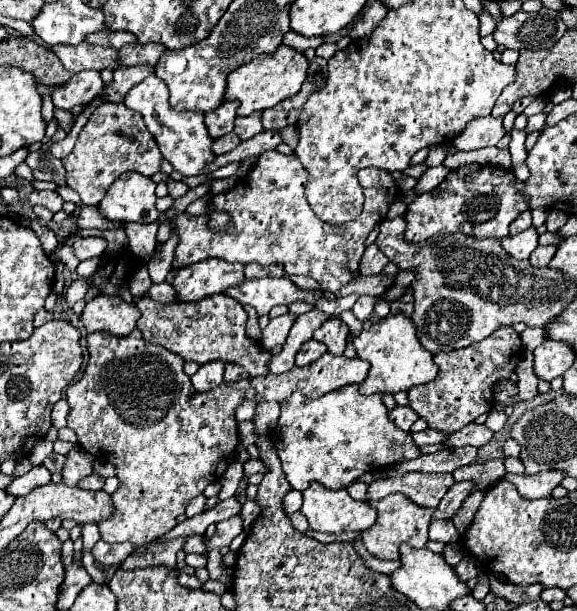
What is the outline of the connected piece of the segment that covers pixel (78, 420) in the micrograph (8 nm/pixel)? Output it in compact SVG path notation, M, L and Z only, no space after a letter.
M134 328L130 332L130 336L114 336L110 332L94 332L94 334L88 334L88 350L90 350L90 360L88 360L88 366L86 366L86 372L84 376L70 384L68 390L66 390L66 400L70 404L70 412L68 412L68 428L72 428L76 434L78 434L78 444L86 450L86 452L92 452L96 458L100 460L106 460L110 462L114 468L116 468L116 476L120 480L120 486L118 490L110 496L112 498L112 504L114 504L114 516L110 516L110 520L102 520L98 522L98 530L100 530L100 536L104 542L130 542L134 546L142 546L142 544L150 544L150 540L156 540L158 536L164 536L166 532L170 532L170 528L174 528L176 524L176 516L184 514L184 508L186 504L204 492L204 488L212 482L218 482L220 476L226 472L226 468L234 462L234 450L236 450L236 444L238 444L238 422L234 418L234 410L242 404L242 400L252 399L256 395L256 391L250 388L248 380L241 380L234 382L234 384L226 384L222 382L218 388L214 390L208 390L208 392L196 392L190 378L184 374L182 370L182 364L184 360L180 356L176 356L174 352L162 348L162 346L154 346L154 344L148 344L140 330Z

